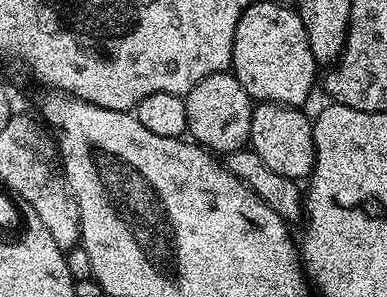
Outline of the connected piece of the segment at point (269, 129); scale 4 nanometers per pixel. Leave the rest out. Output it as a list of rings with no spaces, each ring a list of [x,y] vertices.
[[[258,102],[251,113],[251,133],[248,146],[259,153],[259,161],[271,169],[271,173],[283,173],[283,177],[291,177],[298,181],[308,180],[313,173],[315,161],[315,145],[313,144],[313,119],[304,115],[304,110],[296,107],[285,107],[281,103]]]

